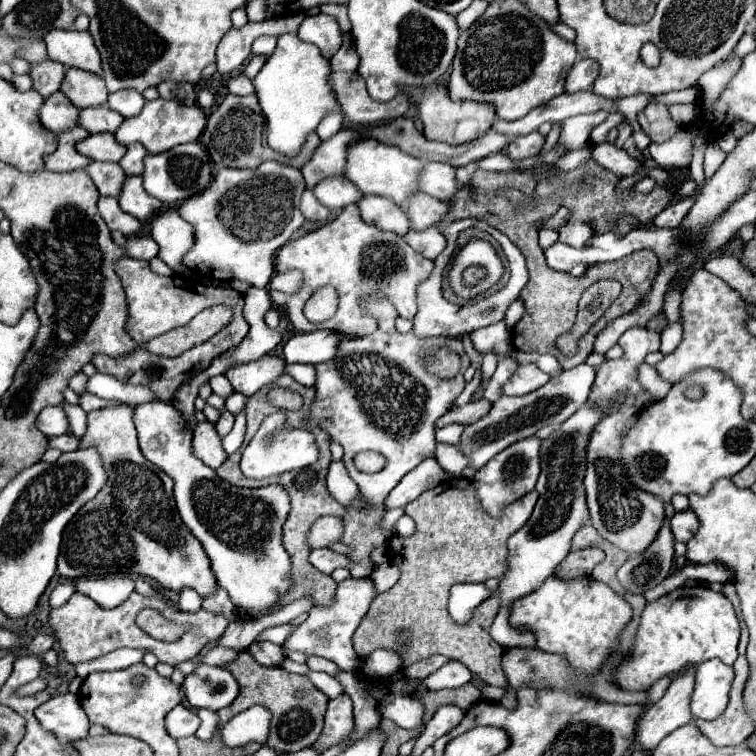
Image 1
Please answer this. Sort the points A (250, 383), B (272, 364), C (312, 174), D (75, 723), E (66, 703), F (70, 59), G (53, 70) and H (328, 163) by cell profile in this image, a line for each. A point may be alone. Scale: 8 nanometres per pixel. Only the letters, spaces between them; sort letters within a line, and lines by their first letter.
A B
C H
D E
F
G

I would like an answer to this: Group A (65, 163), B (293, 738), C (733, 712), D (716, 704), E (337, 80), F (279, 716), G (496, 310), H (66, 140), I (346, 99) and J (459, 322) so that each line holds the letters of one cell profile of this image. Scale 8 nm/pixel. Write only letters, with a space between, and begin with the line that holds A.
A H
B F
C
D
E I
G J

